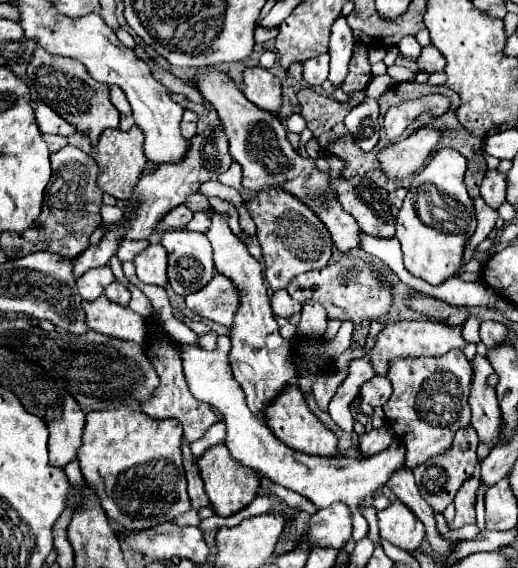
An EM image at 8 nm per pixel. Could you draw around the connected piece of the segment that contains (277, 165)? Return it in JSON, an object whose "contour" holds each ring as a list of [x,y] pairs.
{"contour":[[[205,68],[193,80],[193,86],[203,94],[203,98],[217,110],[223,130],[229,138],[229,152],[243,168],[243,186],[259,192],[265,186],[281,184],[285,190],[295,194],[303,204],[307,204],[327,226],[335,246],[341,252],[351,252],[359,244],[359,226],[351,214],[347,214],[337,202],[335,192],[329,188],[329,178],[317,170],[315,162],[295,154],[287,140],[287,132],[275,114],[269,114],[255,104],[251,104],[243,92],[235,86],[231,76],[223,76],[219,68]]]}

